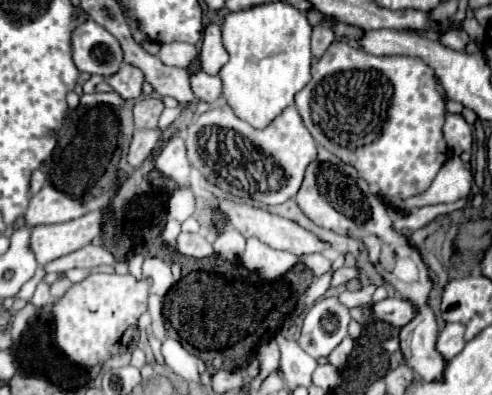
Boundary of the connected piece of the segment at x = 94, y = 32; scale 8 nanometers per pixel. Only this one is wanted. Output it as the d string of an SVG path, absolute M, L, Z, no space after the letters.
M88 20L74 30L72 50L76 68L88 74L112 76L124 62L120 42L94 20Z

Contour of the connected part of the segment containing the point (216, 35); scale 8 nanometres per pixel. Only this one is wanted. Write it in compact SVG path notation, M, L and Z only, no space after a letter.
M214 22L204 28L204 42L202 42L202 50L200 50L200 62L202 62L202 70L206 74L218 74L220 68L228 62L228 52L222 46L220 26L214 24Z

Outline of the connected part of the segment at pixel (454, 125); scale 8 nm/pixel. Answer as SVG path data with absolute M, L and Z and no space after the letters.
M448 114L444 124L444 138L448 140L450 152L460 156L462 152L468 152L472 146L472 128L460 114Z

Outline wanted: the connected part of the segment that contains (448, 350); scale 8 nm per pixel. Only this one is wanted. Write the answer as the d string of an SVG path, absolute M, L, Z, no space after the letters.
M454 322L454 324L446 324L446 328L440 332L436 348L446 360L452 360L452 356L462 352L464 344L466 344L464 342L464 326Z

